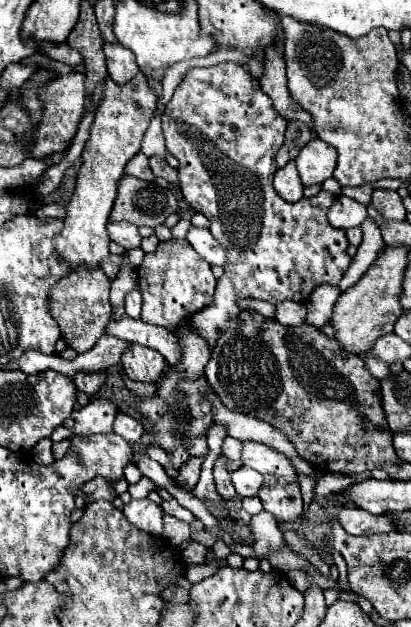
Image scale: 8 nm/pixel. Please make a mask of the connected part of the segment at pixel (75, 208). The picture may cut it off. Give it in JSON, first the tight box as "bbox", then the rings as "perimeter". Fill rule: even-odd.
{"bbox":[55,72,157,270],"perimeter":[[[139,72],[133,82],[117,86],[111,78],[105,82],[103,98],[97,104],[95,120],[91,124],[91,134],[85,142],[81,154],[81,166],[77,170],[77,186],[67,206],[65,228],[55,236],[55,250],[61,258],[69,260],[71,270],[81,262],[99,266],[99,262],[109,256],[109,234],[107,222],[117,194],[117,182],[123,176],[125,164],[139,152],[143,134],[155,114],[157,94],[149,88],[147,76]]]}

